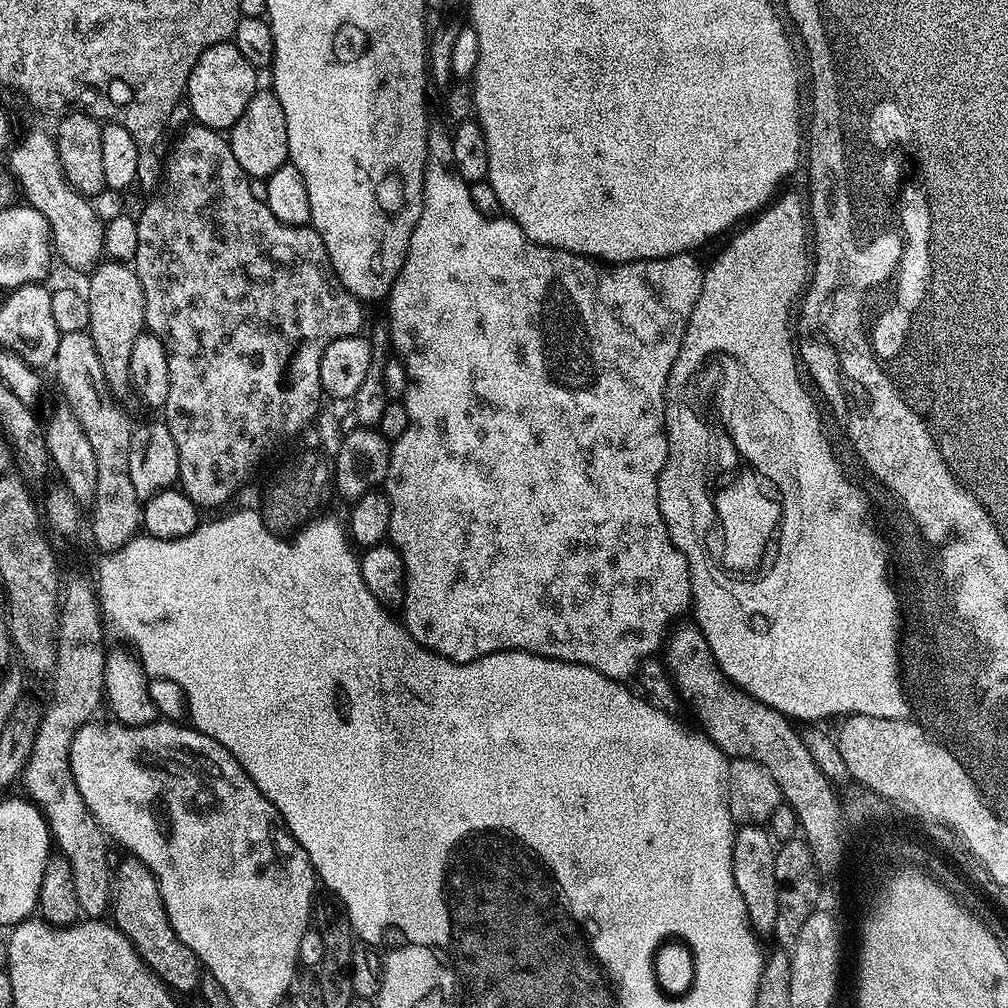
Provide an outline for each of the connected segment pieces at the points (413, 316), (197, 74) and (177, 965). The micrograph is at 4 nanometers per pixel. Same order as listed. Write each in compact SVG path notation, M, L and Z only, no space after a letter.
M429 123L428 133L426 134L422 214L418 214L418 226L414 226L414 234L410 234L410 246L406 258L402 262L402 270L394 282L392 291L386 297L386 305L388 304L386 331L390 337L391 347L396 347L395 355L403 362L404 369L408 371L408 391L402 400L408 411L408 425L406 426L406 434L402 434L402 438L398 438L392 444L392 457L390 458L386 481L386 495L390 502L390 526L388 527L387 539L393 548L399 550L404 563L404 603L402 605L404 616L402 615L402 623L409 634L423 648L428 648L439 656L445 656L447 660L453 660L459 664L465 664L495 652L533 652L551 660L565 660L567 664L590 666L594 670L606 674L611 680L624 682L627 681L627 676L629 678L635 677L636 669L639 668L642 661L661 651L666 640L666 633L669 631L668 623L675 616L680 616L683 612L687 613L692 603L692 575L682 550L678 550L678 546L674 546L666 522L660 513L658 478L661 470L666 466L666 458L668 457L668 433L664 427L664 395L668 385L668 375L674 366L674 358L678 358L678 350L682 346L682 338L686 334L690 314L694 314L694 302L698 302L698 294L702 294L704 268L695 260L697 258L695 255L687 252L674 254L670 258L607 265L599 260L589 260L587 256L579 256L573 252L542 246L538 242L531 241L513 220L507 218L491 220L490 217L483 216L480 213L479 206L476 205L475 198L472 197L471 190L473 189L470 184L453 167L452 135L453 133L447 123Z
M225 42L210 46L194 62L194 70L190 70L188 91L186 93L186 108L192 111L191 119L207 128L230 130L238 118L242 118L242 110L250 102L250 98L258 91L256 84L258 70L242 58L242 53L235 44Z
M124 858L114 868L114 895L110 901L110 920L119 928L120 933L136 948L136 952L146 962L154 975L177 993L199 989L202 965L200 960L174 934L170 918L164 909L160 887L156 875L142 861L135 858Z

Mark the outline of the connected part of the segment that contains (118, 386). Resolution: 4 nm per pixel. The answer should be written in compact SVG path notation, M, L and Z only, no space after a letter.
M101 262L91 269L88 278L86 295L90 322L87 333L94 342L94 350L98 350L98 362L102 362L102 374L108 383L108 391L113 397L121 398L130 392L132 383L130 349L134 346L134 338L138 338L138 334L146 328L142 282L138 282L135 267L128 262Z

